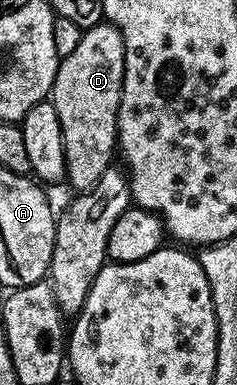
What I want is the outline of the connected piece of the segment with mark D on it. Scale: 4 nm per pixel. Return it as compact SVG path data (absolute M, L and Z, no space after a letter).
M106 21L86 28L73 53L62 56L55 80L51 86L50 103L57 109L57 117L61 121L61 137L65 141L65 165L67 166L66 182L72 183L76 192L87 191L101 173L113 165L111 158L117 155L117 117L118 106L121 105L122 79L125 73L125 45L122 35L114 23Z

